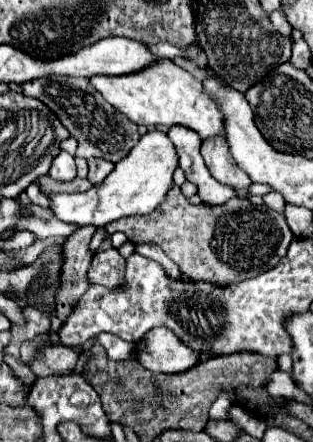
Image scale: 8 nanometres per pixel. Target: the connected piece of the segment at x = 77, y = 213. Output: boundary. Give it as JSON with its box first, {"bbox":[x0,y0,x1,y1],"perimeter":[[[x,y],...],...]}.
{"bbox":[49,131,179,227],"perimeter":[[[147,131],[139,143],[129,151],[129,155],[115,165],[115,169],[107,175],[107,179],[99,185],[93,185],[83,193],[63,193],[49,195],[51,211],[55,217],[73,225],[95,225],[103,227],[115,219],[127,215],[145,215],[155,211],[165,199],[169,189],[173,187],[173,173],[179,167],[179,155],[175,145],[163,131]]]}

